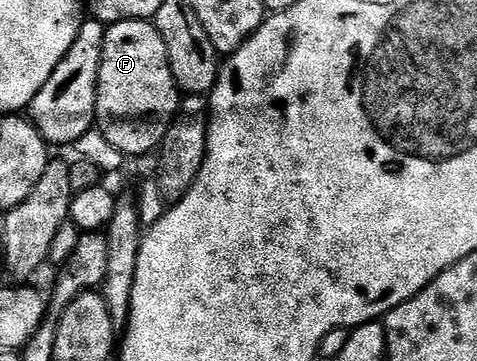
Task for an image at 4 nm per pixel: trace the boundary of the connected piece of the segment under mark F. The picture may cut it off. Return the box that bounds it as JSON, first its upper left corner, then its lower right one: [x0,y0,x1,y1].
[95,20,182,158]

